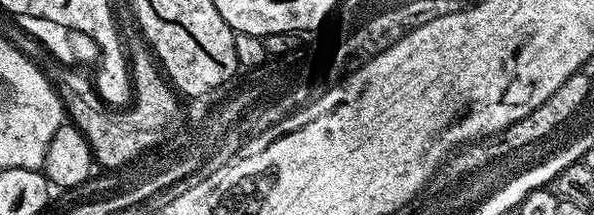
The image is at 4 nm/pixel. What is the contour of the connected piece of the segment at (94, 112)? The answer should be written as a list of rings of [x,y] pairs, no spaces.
[[[135,35],[128,41],[128,56],[132,78],[132,103],[112,111],[111,106],[103,100],[98,105],[82,105],[82,101],[78,101],[74,93],[66,93],[66,99],[62,102],[69,124],[81,131],[95,162],[101,168],[103,165],[103,170],[106,171],[116,170],[116,164],[126,161],[131,154],[139,154],[147,149],[150,142],[159,138],[164,127],[172,123],[171,116],[175,110],[173,98],[158,79],[161,71],[145,37]]]

